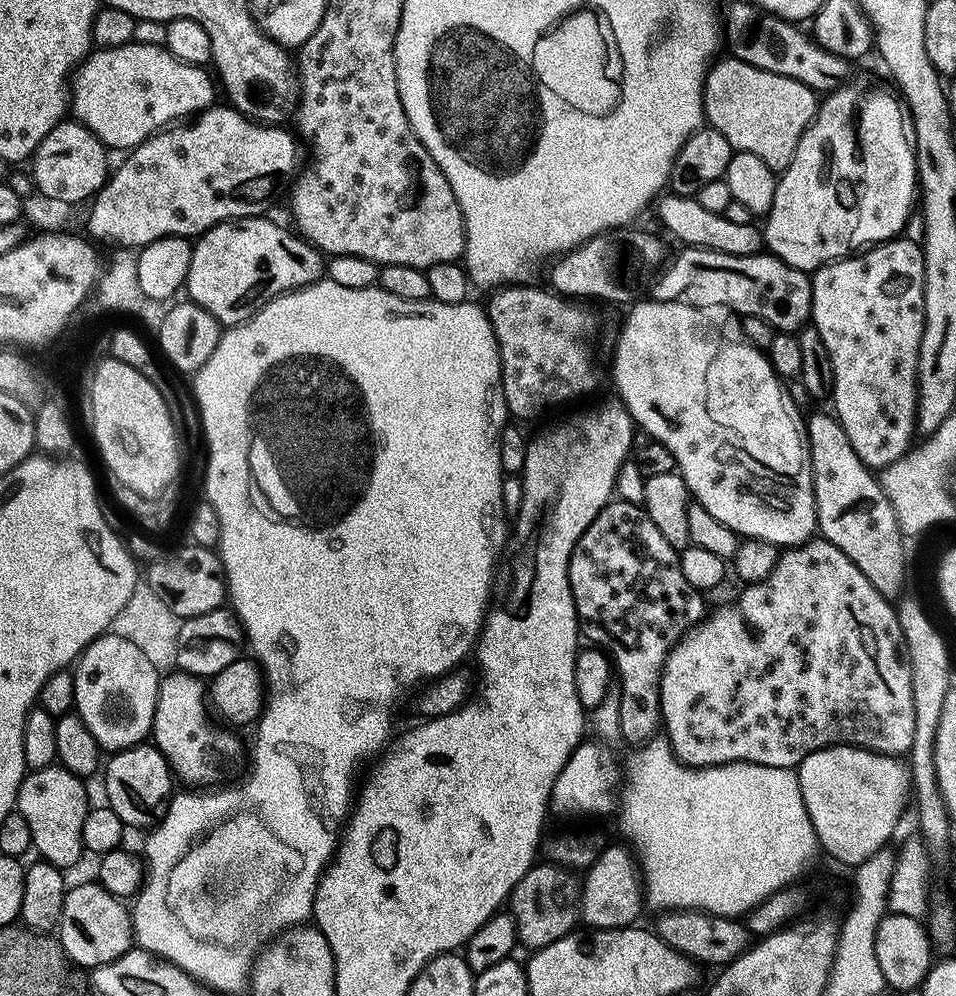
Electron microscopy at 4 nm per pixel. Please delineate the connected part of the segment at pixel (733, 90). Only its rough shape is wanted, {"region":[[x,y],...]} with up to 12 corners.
{"region":[[731,54],[709,67],[705,121],[784,172],[817,93]]}

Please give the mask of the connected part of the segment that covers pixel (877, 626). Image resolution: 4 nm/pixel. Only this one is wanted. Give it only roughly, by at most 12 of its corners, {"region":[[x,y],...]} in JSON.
{"region":[[789,547],[668,653],[681,764],[912,747],[900,621]]}

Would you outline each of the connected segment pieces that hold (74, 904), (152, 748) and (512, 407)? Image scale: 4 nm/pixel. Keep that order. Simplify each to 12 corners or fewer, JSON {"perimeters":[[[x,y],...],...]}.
{"perimeters":[[[99,882],[65,891],[58,939],[91,970],[133,947],[130,912]],[[152,742],[111,753],[107,807],[129,829],[153,827],[174,773]],[[505,286],[488,320],[509,413],[532,420],[596,384],[596,316]]]}

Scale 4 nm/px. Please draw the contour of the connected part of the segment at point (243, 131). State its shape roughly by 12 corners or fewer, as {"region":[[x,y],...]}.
{"region":[[213,106],[131,149],[87,235],[124,250],[267,213],[287,127]]}

